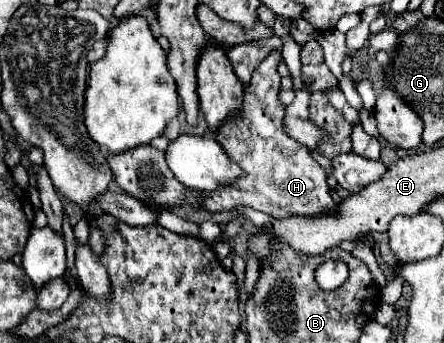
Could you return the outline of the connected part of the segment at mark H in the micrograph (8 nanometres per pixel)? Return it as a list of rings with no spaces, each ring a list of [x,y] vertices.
[[[271,52],[259,64],[259,68],[253,72],[253,80],[245,86],[245,104],[213,132],[213,138],[243,170],[243,176],[227,184],[225,188],[203,192],[203,198],[199,200],[199,206],[203,210],[221,212],[241,204],[265,212],[271,218],[285,218],[289,214],[305,216],[335,208],[335,202],[329,196],[325,168],[315,162],[311,148],[287,134],[283,120],[285,104],[279,100],[281,74],[277,72],[277,66],[281,62],[283,54]]]

